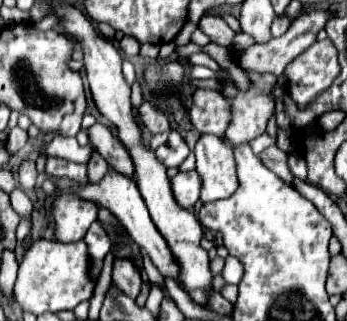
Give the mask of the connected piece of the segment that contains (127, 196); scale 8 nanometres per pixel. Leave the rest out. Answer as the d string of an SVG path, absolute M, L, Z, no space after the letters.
M109 168L107 174L105 174L97 184L89 184L89 186L85 186L85 188L75 188L73 192L77 192L79 196L85 196L85 200L97 202L97 204L103 206L103 208L109 208L109 210L119 218L119 222L123 224L123 228L127 230L127 234L129 234L141 248L147 250L149 258L151 258L153 264L159 268L159 272L161 272L163 276L175 278L175 280L181 284L181 280L177 278L177 262L173 260L173 254L169 252L169 246L165 244L165 240L161 238L159 230L155 228L155 224L153 224L153 220L151 220L151 216L149 216L149 212L147 212L145 200L141 198L139 188L137 188L137 184L135 184L131 178L127 178L127 176L123 176L121 172L115 172L113 168Z

